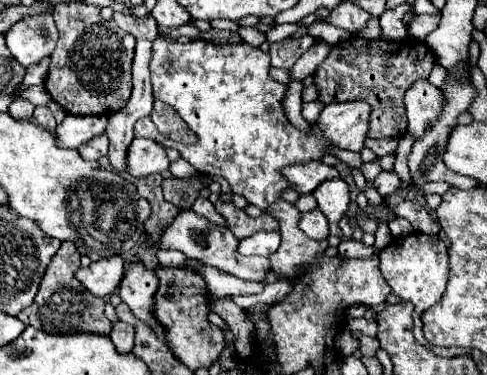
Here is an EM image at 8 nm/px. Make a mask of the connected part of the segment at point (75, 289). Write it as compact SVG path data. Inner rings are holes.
M64 241L40 281L40 289L36 293L34 303L28 309L24 309L18 315L18 319L24 325L32 325L36 329L42 329L46 333L56 333L56 335L72 335L72 333L108 335L112 329L112 323L104 315L104 299L94 297L92 293L88 293L88 289L80 285L80 281L74 277L78 267L80 267L78 249L70 241Z

